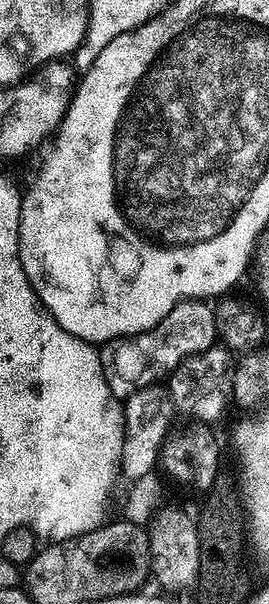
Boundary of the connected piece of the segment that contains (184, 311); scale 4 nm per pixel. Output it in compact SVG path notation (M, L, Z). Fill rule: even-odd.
M185 299L174 305L168 316L150 330L103 344L99 348L100 360L113 393L117 397L127 397L139 387L159 383L171 376L172 370L186 357L213 347L218 339L218 328L215 310L208 306L207 302L198 299Z

